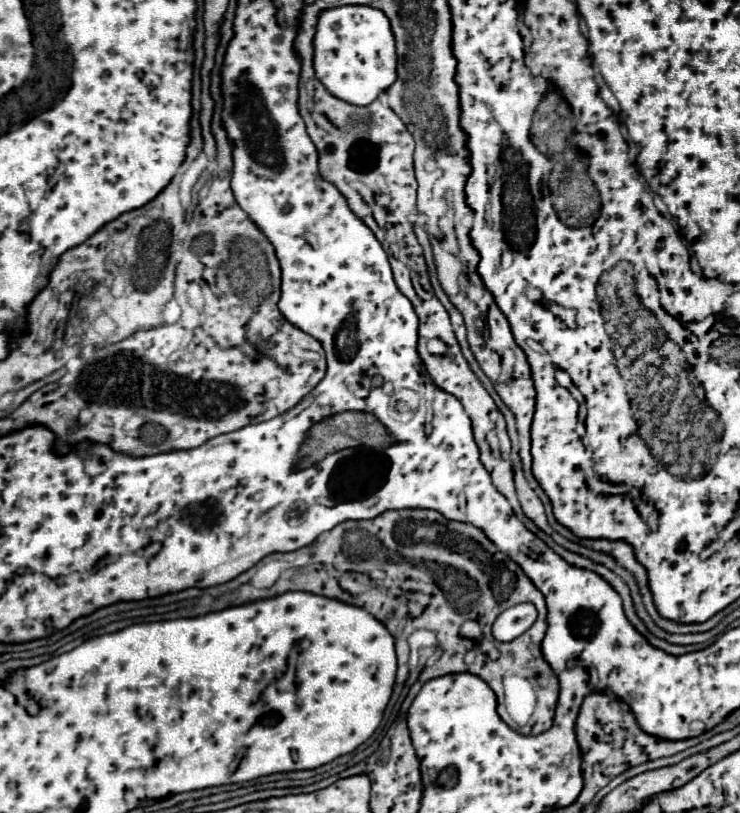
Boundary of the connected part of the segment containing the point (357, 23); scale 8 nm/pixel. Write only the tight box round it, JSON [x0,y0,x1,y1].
[314,5,398,105]

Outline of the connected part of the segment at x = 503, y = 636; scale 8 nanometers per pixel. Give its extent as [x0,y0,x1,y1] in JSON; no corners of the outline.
[492,603,538,643]

